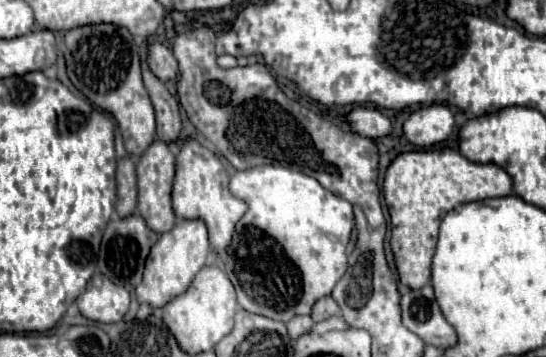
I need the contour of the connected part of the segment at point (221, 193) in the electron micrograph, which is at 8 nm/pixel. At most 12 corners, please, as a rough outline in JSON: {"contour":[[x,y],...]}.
{"contour":[[197,139],[177,157],[173,211],[203,219],[211,249],[231,243],[247,203]]}

